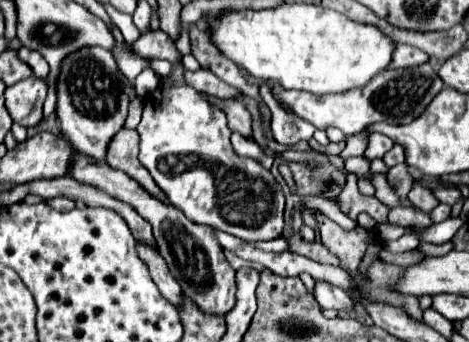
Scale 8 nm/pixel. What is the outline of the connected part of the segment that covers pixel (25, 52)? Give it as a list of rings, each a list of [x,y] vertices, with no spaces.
[[[20,48],[20,50],[18,50],[18,58],[32,68],[32,72],[34,72],[36,78],[46,78],[46,76],[48,76],[46,60],[44,60],[38,52],[32,52],[32,50],[28,50],[28,48]]]

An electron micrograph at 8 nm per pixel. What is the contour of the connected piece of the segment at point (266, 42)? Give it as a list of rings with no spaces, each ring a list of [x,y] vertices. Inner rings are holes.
[[[282,4],[274,10],[226,10],[218,14],[218,26],[208,32],[210,42],[222,56],[232,60],[242,72],[258,78],[272,80],[284,90],[306,90],[312,94],[336,94],[348,88],[364,86],[372,76],[384,72],[390,64],[394,50],[392,40],[384,36],[376,26],[356,24],[336,10],[328,10],[312,4]]]

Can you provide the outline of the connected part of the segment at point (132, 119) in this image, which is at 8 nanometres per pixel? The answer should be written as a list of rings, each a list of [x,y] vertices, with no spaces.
[[[134,98],[134,100],[130,102],[130,112],[128,112],[128,118],[126,118],[126,124],[124,124],[126,128],[136,128],[136,124],[140,122],[142,106],[144,106],[142,98]]]

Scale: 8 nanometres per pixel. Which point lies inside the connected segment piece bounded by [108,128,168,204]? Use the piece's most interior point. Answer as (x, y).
(123, 152)

